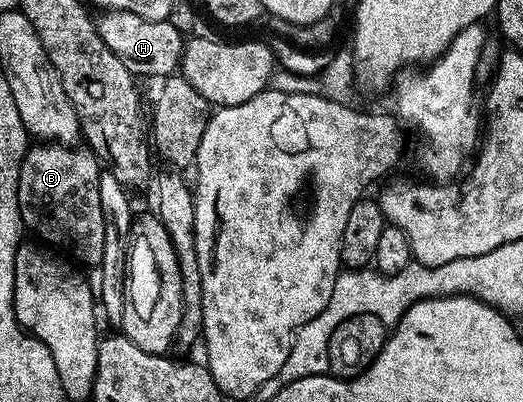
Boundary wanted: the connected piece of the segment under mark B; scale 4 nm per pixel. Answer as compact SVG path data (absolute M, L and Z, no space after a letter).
M57 142L28 145L27 155L21 164L21 176L17 180L17 204L21 208L21 220L24 227L30 233L32 230L40 238L38 239L40 243L48 242L43 244L48 247L56 246L56 248L51 247L56 251L64 250L59 252L76 263L84 262L84 264L79 263L84 267L95 268L98 267L105 248L105 216L101 212L101 192L99 191L101 163L90 148L71 149L75 148Z

